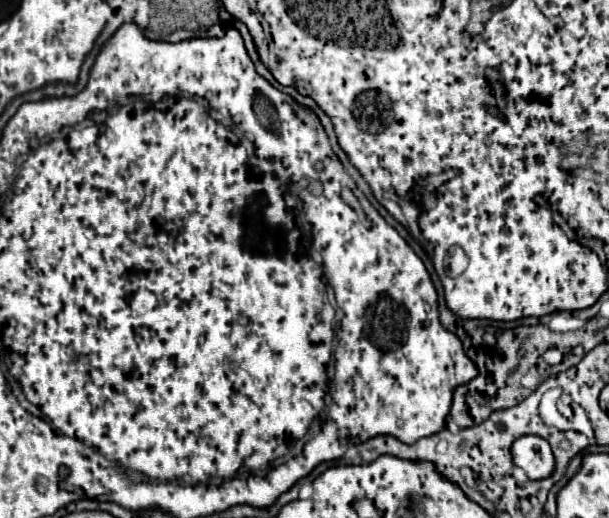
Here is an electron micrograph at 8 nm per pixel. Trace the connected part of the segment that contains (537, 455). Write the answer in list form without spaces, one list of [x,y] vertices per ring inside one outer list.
[[[521,436],[511,446],[513,462],[527,472],[531,480],[549,478],[555,470],[555,458],[551,446],[541,436]]]

